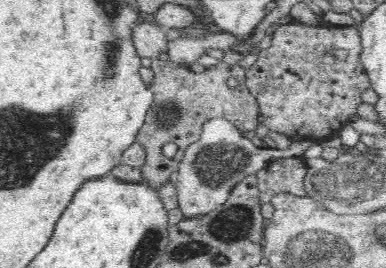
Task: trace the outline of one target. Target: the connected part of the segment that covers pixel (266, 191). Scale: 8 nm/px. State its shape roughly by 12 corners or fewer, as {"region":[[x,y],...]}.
{"region":[[300,156],[252,175],[264,217],[273,215],[280,193],[304,193]]}

